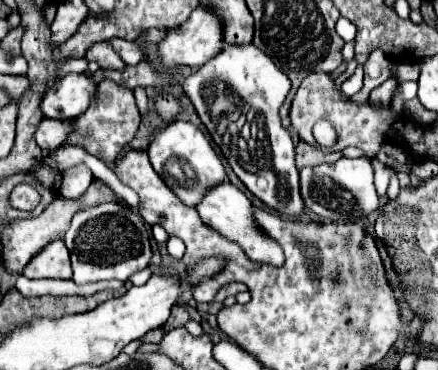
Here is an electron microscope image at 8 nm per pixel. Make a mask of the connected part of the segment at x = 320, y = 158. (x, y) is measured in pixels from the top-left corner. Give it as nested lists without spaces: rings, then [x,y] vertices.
[[[299,142],[295,150],[297,150],[297,156],[295,156],[297,168],[303,168],[303,166],[317,166],[317,164],[323,164],[323,162],[335,162],[335,160],[339,160],[343,157],[341,151],[327,152],[327,150],[321,150],[321,148],[303,144],[303,142]]]

